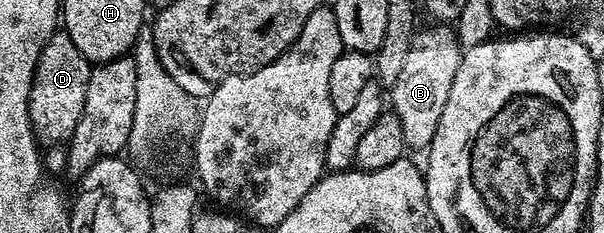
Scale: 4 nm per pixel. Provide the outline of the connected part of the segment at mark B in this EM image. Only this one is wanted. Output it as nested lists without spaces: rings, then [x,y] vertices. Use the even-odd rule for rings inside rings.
[[[431,24],[428,30],[420,29],[414,35],[413,45],[405,65],[401,68],[401,76],[397,76],[395,85],[389,90],[389,106],[401,122],[404,132],[404,144],[412,150],[426,151],[437,132],[437,124],[441,124],[441,112],[445,112],[445,100],[449,100],[449,88],[453,88],[453,76],[457,76],[457,68],[461,57],[461,46],[455,43],[455,34],[447,24]]]

